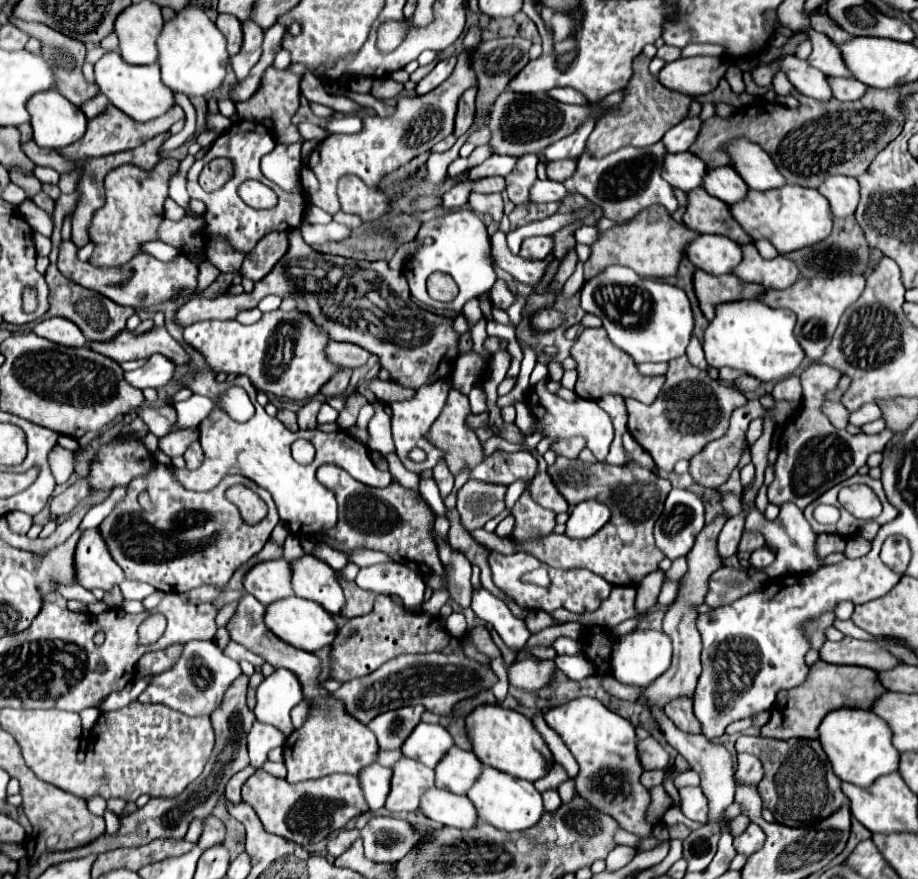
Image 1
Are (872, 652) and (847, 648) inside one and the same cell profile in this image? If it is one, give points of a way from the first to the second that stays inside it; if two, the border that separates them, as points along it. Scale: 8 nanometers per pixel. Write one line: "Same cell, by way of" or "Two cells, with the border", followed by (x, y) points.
Same cell, by way of (860, 645)

